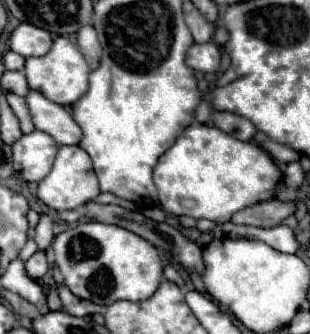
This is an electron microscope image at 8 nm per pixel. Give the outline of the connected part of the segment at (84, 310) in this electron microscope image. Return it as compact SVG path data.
M59 286L59 296L61 302L65 306L65 310L73 316L87 316L87 314L103 314L105 306L95 306L93 302L87 302L83 298L75 298L75 294L71 294L71 290L67 290L67 286Z

